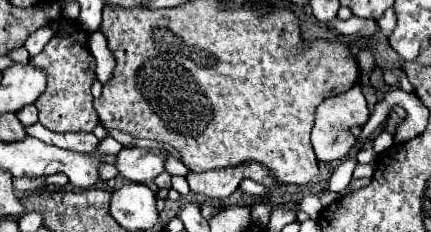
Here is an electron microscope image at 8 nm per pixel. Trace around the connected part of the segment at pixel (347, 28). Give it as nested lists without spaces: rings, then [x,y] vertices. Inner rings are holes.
[[[353,16],[353,18],[349,18],[349,20],[339,20],[339,18],[333,18],[333,22],[327,22],[327,26],[331,28],[331,30],[337,30],[339,34],[363,34],[363,36],[371,36],[375,30],[377,30],[377,26],[363,26],[365,22],[363,22],[363,18],[357,18],[357,16]]]

